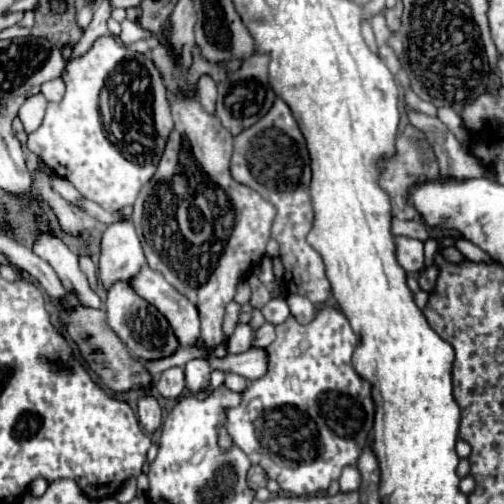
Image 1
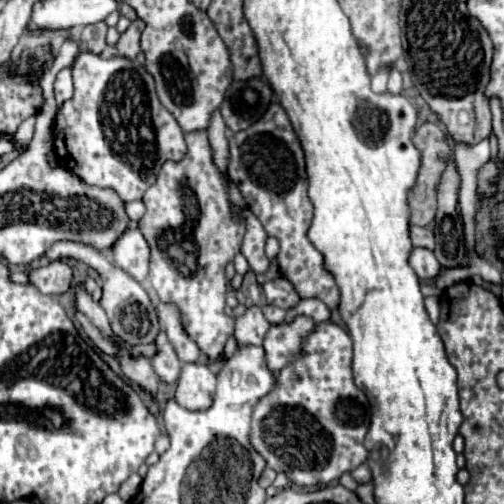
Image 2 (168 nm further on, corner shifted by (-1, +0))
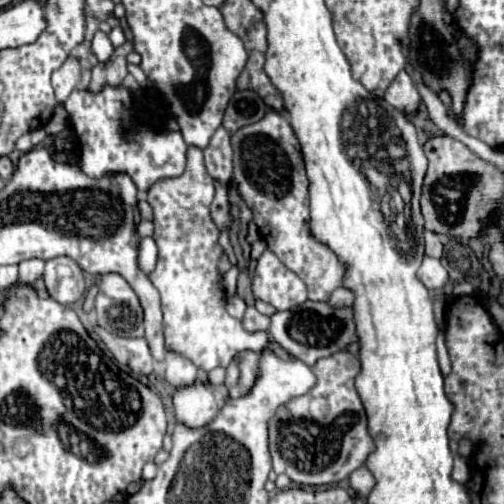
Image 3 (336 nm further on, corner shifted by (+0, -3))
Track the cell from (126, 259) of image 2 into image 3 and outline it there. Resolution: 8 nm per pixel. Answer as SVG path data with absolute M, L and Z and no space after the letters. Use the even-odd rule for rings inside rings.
M141 238L137 262L139 262L139 268L141 268L145 274L153 272L155 264L157 264L157 244L155 244L153 238Z

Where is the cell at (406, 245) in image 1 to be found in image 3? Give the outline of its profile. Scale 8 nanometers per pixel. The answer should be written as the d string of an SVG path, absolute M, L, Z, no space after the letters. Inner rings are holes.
M425 256L425 258L423 258L423 264L421 264L419 272L417 272L417 278L419 278L419 280L425 284L425 288L429 288L429 290L439 290L439 288L443 288L445 282L449 280L447 270L443 268L441 260L431 258L431 256Z

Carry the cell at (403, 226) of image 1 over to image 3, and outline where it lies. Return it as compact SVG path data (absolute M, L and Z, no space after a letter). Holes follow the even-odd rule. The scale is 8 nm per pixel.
M425 230L425 254L433 256L433 258L441 258L441 254L443 254L443 244L441 244L439 236L429 230Z

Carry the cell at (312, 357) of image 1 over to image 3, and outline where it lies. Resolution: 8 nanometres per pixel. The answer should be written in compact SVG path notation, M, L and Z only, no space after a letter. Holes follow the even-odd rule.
M337 350L333 356L317 360L311 368L317 376L317 384L303 396L297 396L277 408L273 420L269 420L269 452L273 458L273 470L277 474L287 474L297 484L319 486L341 482L349 478L353 470L365 464L367 456L373 452L373 438L367 432L367 416L361 398L355 390L355 376L359 374L359 360L349 350Z

